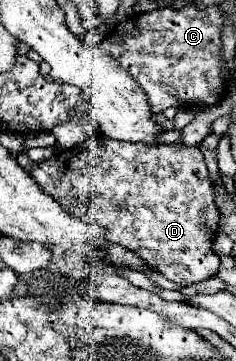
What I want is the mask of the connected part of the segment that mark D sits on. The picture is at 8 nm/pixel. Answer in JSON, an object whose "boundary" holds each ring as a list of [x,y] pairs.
{"boundary":[[[91,135],[85,143],[69,149],[69,153],[59,151],[45,161],[33,163],[27,173],[35,177],[41,189],[49,193],[69,215],[83,221],[97,221],[107,229],[111,243],[137,253],[169,281],[193,285],[217,273],[219,257],[211,251],[211,239],[217,235],[219,211],[213,201],[213,185],[199,147],[187,147],[183,143],[151,147],[143,143],[113,141],[105,135]]]}

